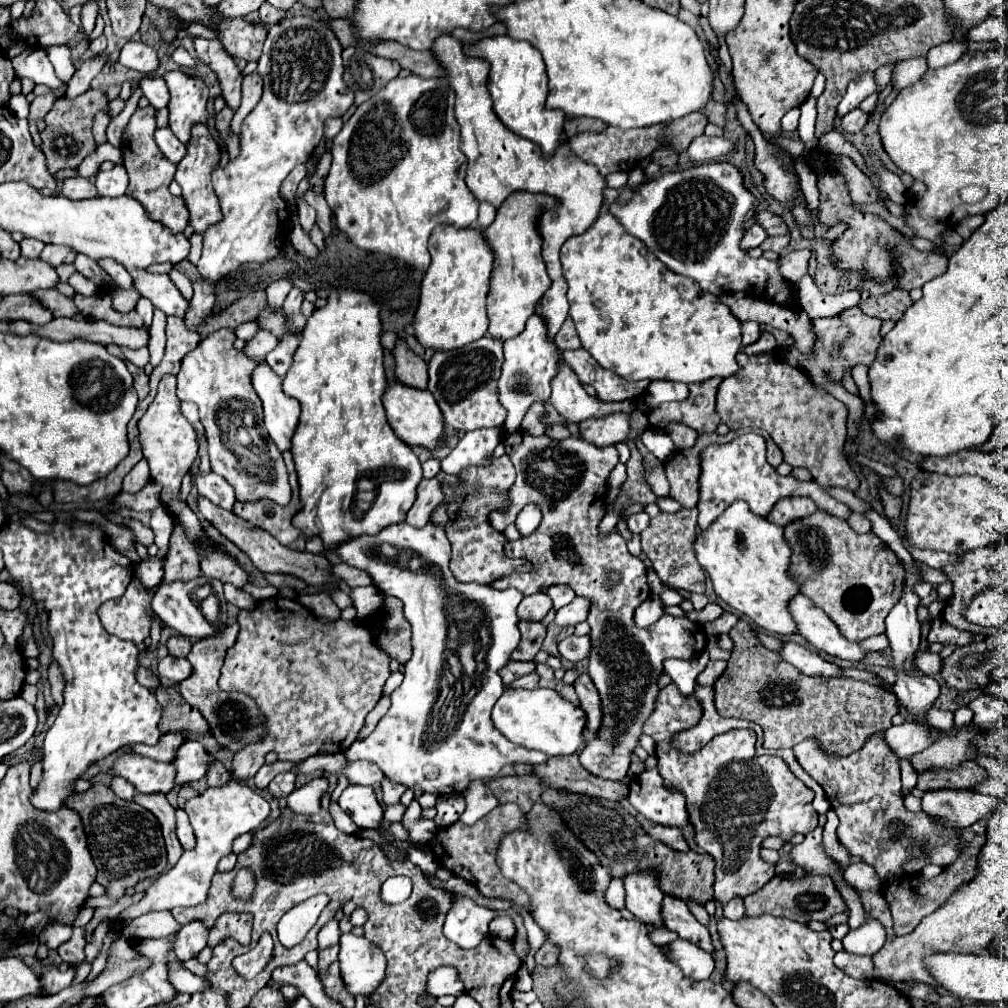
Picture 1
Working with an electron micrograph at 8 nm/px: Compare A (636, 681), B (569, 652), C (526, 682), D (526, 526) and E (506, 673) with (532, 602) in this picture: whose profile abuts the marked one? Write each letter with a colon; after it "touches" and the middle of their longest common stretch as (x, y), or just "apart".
A: touches (532, 593)
B: apart
C: apart
D: apart
E: apart

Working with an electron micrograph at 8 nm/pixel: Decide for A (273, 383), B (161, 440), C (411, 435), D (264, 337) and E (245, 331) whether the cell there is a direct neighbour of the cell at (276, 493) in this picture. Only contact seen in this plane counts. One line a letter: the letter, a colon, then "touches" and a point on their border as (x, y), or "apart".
A: touches (262, 412)
B: touches (176, 389)
C: apart
D: touches (247, 355)
E: touches (236, 340)

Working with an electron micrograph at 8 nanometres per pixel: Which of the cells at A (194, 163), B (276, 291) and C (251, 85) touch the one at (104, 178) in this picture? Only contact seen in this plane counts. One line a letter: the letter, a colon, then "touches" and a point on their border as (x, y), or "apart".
A: apart
B: apart
C: apart

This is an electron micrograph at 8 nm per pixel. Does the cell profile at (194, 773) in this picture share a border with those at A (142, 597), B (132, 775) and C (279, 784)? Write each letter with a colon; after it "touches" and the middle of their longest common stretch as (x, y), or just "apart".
A: apart
B: touches (176, 773)
C: apart

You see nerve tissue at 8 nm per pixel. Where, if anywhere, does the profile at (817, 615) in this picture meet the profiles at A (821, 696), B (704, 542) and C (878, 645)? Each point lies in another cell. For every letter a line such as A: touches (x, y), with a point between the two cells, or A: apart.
A: apart
B: touches (791, 614)
C: touches (863, 647)

